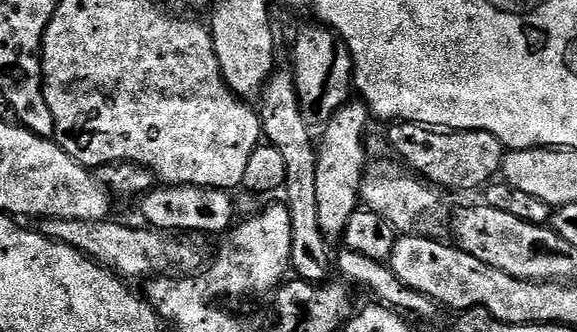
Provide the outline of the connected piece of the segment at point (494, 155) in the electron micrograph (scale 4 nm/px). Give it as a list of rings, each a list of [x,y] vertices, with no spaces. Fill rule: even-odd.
[[[398,121],[392,122],[388,127],[391,127],[387,131],[388,145],[412,167],[410,170],[416,176],[422,177],[436,188],[478,192],[502,172],[504,145],[488,131],[445,131],[424,127],[421,123]]]

